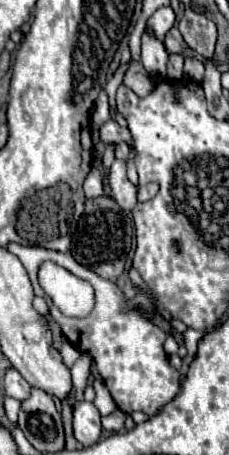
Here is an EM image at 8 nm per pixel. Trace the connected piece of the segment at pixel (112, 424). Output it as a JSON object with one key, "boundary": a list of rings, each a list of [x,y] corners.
{"boundary":[[[116,410],[114,414],[110,414],[110,416],[104,416],[104,418],[102,418],[102,426],[104,426],[106,430],[110,430],[110,432],[124,430],[124,418],[126,418],[126,414],[122,414],[120,410]]]}

